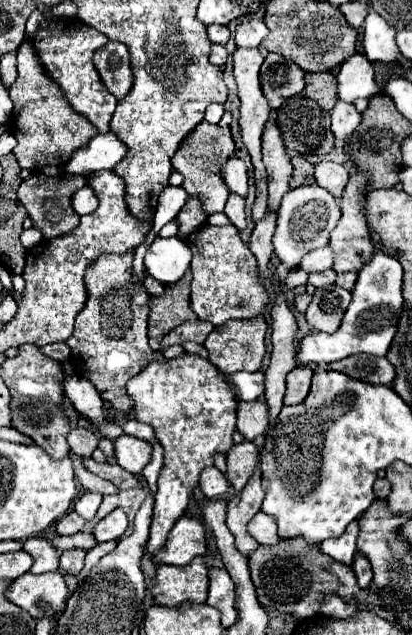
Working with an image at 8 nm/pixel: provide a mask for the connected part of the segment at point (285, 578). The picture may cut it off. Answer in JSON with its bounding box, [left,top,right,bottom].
[249,537,383,619]

